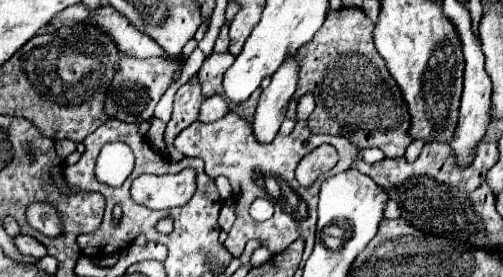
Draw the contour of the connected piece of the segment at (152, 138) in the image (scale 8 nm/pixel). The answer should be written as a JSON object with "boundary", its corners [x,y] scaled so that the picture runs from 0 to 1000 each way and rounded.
{"boundary":[[[308,419],[296,433],[300,440],[300,462],[292,477],[292,513],[300,520],[304,542],[316,542],[316,549],[328,549],[328,520],[324,520],[324,469],[328,469],[328,448],[320,433],[312,433]]]}

